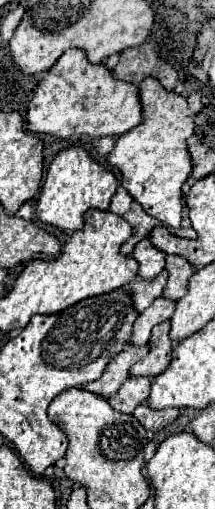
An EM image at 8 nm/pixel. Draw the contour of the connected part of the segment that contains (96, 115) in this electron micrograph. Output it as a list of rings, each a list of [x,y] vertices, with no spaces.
[[[68,49],[64,51],[64,55],[54,63],[54,67],[40,79],[34,97],[28,105],[28,113],[26,113],[26,127],[34,133],[50,133],[62,139],[70,139],[70,137],[104,137],[104,135],[122,135],[130,129],[134,129],[136,125],[140,125],[142,121],[142,105],[140,105],[140,91],[136,85],[126,83],[126,81],[118,81],[114,79],[112,71],[104,67],[104,63],[100,65],[92,65],[86,57],[86,53],[82,49]]]

